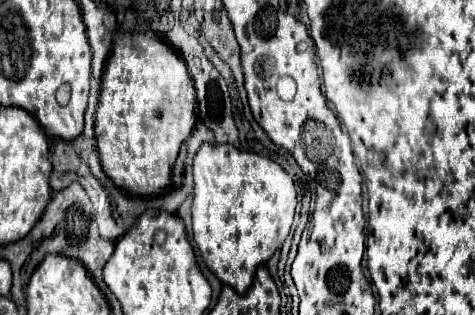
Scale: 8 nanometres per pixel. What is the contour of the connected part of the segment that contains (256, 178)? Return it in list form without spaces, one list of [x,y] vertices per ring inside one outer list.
[[[202,144],[194,158],[192,230],[194,242],[206,266],[238,294],[246,292],[252,284],[254,268],[258,268],[258,264],[266,264],[286,240],[294,218],[296,196],[294,180],[276,162],[252,152],[242,152],[230,144]]]

